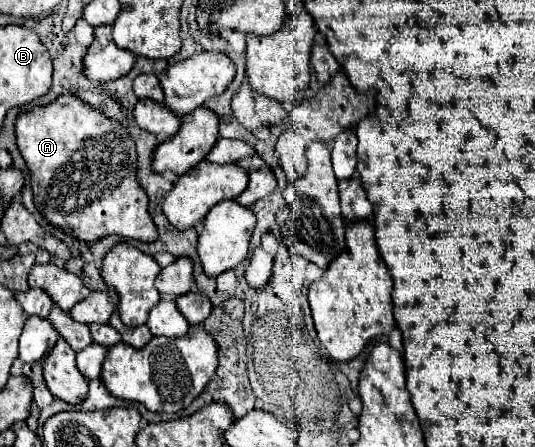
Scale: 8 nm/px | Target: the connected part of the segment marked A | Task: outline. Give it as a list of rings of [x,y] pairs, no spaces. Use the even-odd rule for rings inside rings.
[[[58,96],[52,104],[36,106],[16,118],[16,142],[32,176],[34,204],[52,226],[72,230],[68,234],[84,242],[94,242],[108,234],[144,242],[154,242],[158,238],[158,230],[148,212],[148,194],[144,194],[136,180],[134,140],[116,120],[108,120],[108,116],[96,112],[96,108],[76,96]]]

